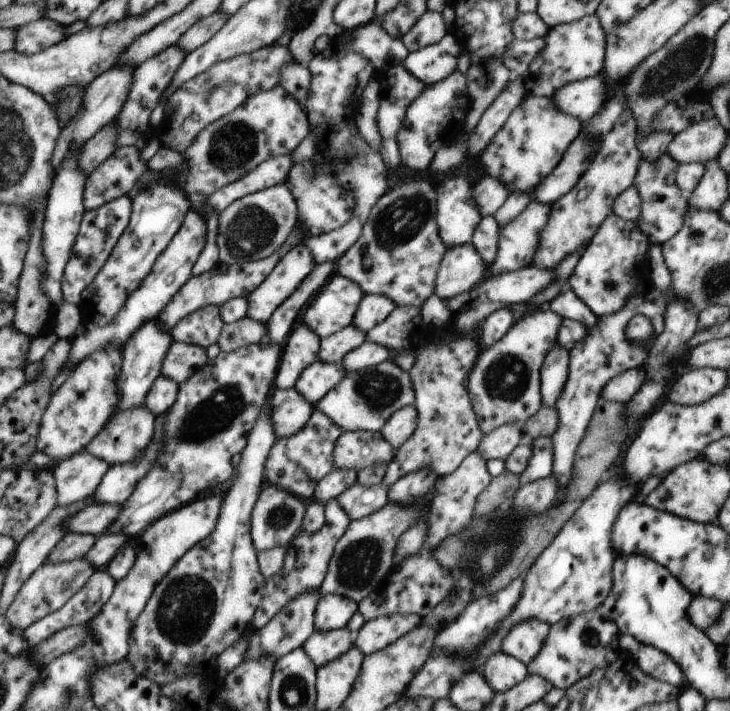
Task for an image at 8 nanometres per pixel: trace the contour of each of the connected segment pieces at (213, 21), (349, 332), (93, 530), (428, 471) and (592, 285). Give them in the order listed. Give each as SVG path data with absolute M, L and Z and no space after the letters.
M216 10L211 16L200 20L189 30L186 30L186 33L178 40L176 46L180 50L184 50L186 54L193 52L210 40L228 20L229 18L226 14Z
M354 324L320 339L318 359L330 364L341 364L344 356L366 341L366 332L358 330Z
M99 504L85 505L78 510L70 520L66 520L67 534L92 534L98 537L110 528L112 520L118 518L122 512L120 504Z
M424 466L416 472L410 472L403 478L398 478L396 483L389 487L388 499L398 504L410 504L414 498L426 496L430 488L435 486L437 478L438 474L434 474L430 466Z
M610 214L604 218L600 228L576 266L573 275L568 280L571 291L590 308L590 312L596 317L608 316L618 312L634 294L634 290L639 292L639 276L641 268L648 262L648 250L650 247L648 236L640 230L637 221L628 221L619 218L616 214Z

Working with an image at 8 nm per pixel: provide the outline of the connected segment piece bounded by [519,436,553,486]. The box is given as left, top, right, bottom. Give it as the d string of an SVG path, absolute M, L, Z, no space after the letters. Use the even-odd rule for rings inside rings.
M539 437L529 441L532 448L532 458L526 466L526 470L519 475L520 485L530 484L541 480L549 474L552 454L552 438Z

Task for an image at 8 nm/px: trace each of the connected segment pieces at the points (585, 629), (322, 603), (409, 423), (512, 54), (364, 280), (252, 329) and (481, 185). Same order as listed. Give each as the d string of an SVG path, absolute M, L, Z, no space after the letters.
M600 610L558 620L549 625L544 646L534 656L534 660L526 664L528 674L540 676L548 680L553 687L566 690L584 676L588 676L592 670L610 664L612 654L606 652L618 650L618 654L621 653L619 638L620 633L616 624L612 620L604 620L600 616Z
M338 594L320 595L314 614L314 629L328 632L345 628L358 611L358 603Z
M406 406L390 416L380 434L393 450L397 450L414 434L417 426L418 412L416 406Z
M545 38L533 40L513 39L506 52L502 54L501 63L510 70L511 77L527 76L528 66L534 62L534 58L546 48Z
M408 180L401 182L396 188L374 204L372 212L362 230L362 236L350 246L346 253L335 261L335 270L343 278L356 282L364 295L382 294L397 306L416 306L422 304L435 294L435 281L442 256L446 252L444 242L440 239L437 224L437 190L426 180Z
M245 317L237 322L224 323L217 344L222 352L228 354L244 346L258 344L266 339L267 333L265 324Z
M489 175L475 182L472 188L474 188L472 198L482 217L496 214L510 196L510 188L506 188L506 184L500 182L498 178Z

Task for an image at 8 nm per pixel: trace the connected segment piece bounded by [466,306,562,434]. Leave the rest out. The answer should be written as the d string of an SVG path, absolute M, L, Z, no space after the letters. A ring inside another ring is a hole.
M547 306L543 307L516 320L499 342L478 356L466 386L478 427L483 434L508 422L523 424L541 408L541 369L546 354L557 344L560 324L562 317Z

